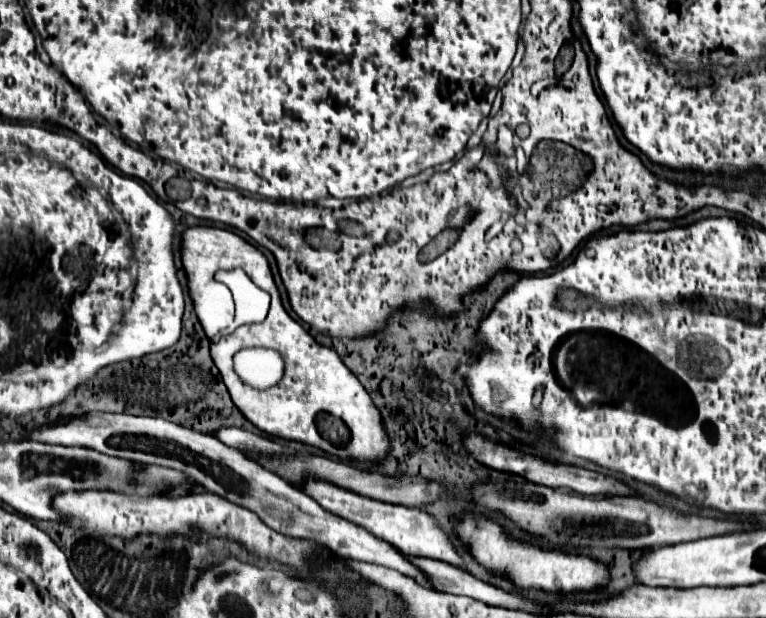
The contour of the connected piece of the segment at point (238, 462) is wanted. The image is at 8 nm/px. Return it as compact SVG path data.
M102 412L102 414L86 414L82 418L72 418L60 424L42 426L30 434L30 440L38 440L46 444L60 444L60 446L86 446L86 448L94 448L110 456L182 470L194 480L198 480L202 486L206 486L208 492L218 494L238 506L252 510L266 526L270 526L272 530L284 536L312 540L348 560L370 562L370 564L398 570L400 574L414 578L422 588L434 590L426 572L414 566L392 544L324 510L318 502L314 502L302 490L296 490L292 484L288 484L274 472L262 468L254 460L248 460L238 450L224 446L222 442L218 442L216 438L208 434L166 422L162 418Z

